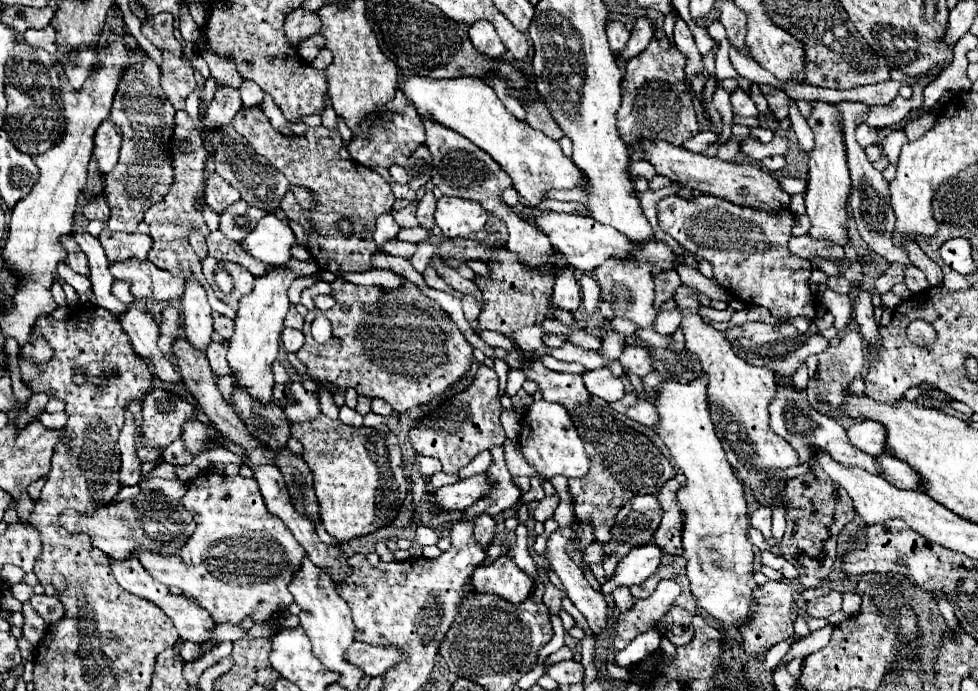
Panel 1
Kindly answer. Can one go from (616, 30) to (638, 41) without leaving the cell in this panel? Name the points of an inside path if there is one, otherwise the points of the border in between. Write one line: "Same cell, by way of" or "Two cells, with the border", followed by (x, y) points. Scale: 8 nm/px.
Two cells, with the border (621, 60), (621, 53), (622, 50), (625, 48), (625, 45), (628, 43), (628, 40), (630, 39), (631, 30)

